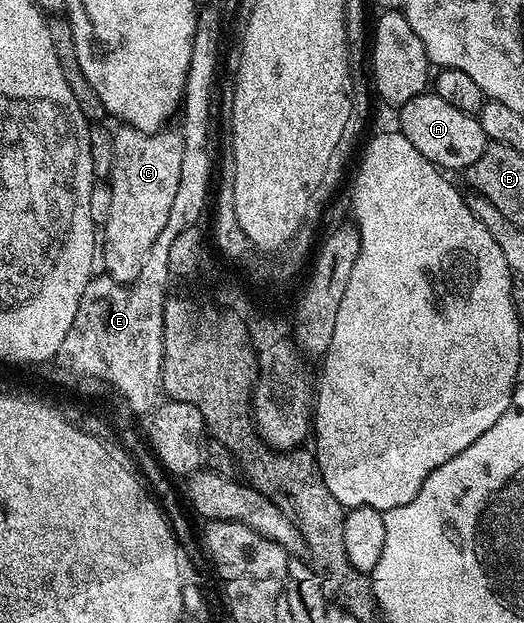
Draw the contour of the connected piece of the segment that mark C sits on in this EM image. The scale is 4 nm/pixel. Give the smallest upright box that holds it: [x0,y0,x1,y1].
[100,125,182,282]

